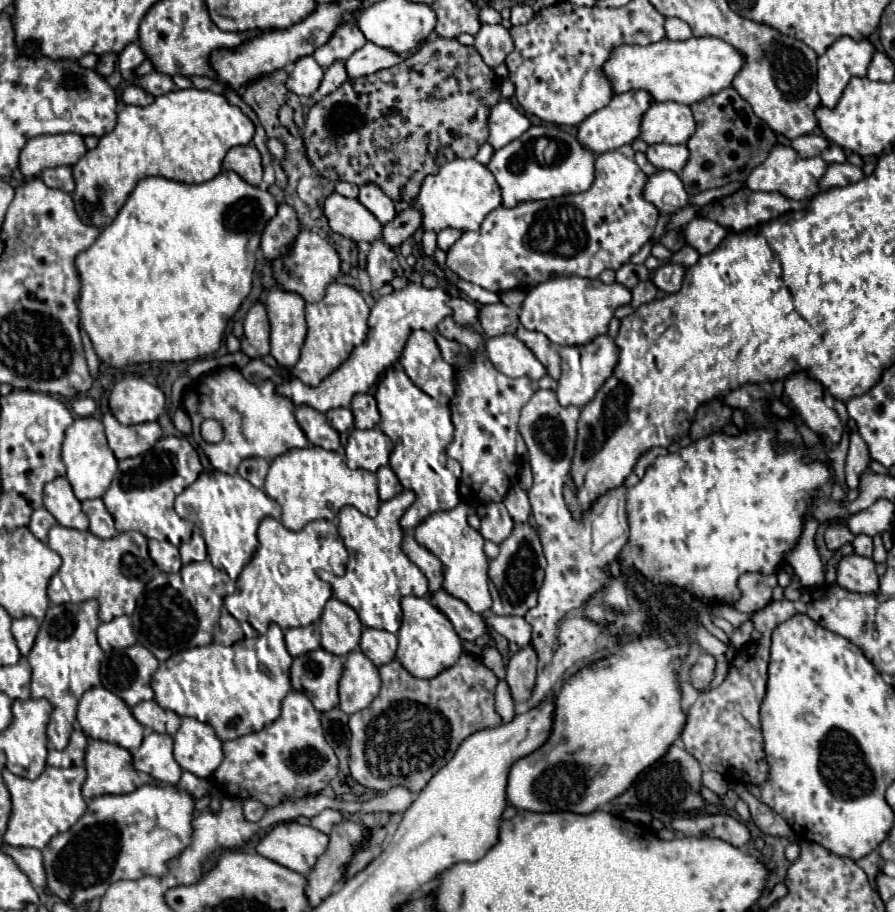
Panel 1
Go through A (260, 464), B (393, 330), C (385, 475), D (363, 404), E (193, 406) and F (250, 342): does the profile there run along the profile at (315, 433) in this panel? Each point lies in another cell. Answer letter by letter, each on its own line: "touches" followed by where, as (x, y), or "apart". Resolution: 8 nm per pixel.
A: apart
B: touches (311, 408)
C: apart
D: apart
E: touches (300, 426)
F: apart

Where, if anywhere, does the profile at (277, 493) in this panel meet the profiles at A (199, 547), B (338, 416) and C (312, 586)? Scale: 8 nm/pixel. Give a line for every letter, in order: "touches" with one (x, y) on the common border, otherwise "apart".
A: apart
B: apart
C: touches (305, 525)

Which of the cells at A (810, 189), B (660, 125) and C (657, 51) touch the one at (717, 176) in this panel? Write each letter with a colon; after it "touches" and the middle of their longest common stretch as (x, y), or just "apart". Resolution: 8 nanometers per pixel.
A: touches (760, 162)
B: touches (694, 121)
C: touches (710, 94)

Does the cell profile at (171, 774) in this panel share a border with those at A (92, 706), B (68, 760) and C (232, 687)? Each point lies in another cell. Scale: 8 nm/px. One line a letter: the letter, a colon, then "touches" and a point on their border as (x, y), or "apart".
A: touches (141, 742)
B: apart
C: apart

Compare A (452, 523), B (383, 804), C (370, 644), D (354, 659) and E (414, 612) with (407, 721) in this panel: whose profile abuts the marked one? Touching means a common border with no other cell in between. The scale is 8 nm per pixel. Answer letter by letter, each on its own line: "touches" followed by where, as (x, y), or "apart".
A: apart
B: touches (399, 786)
C: touches (386, 662)
D: touches (374, 696)
E: touches (425, 678)

